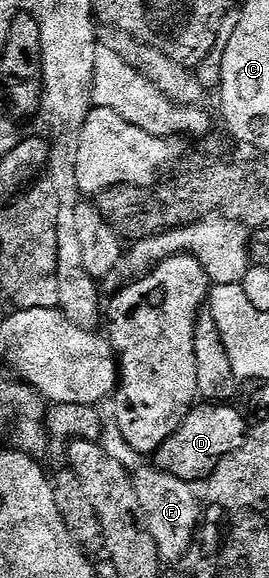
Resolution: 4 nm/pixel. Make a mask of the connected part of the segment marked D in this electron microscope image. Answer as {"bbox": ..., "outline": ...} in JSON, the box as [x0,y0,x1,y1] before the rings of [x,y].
{"bbox":[153,403,248,483],"outline":[[[230,403],[195,404],[183,419],[182,426],[153,454],[153,464],[181,481],[197,483],[201,477],[202,480],[209,478],[220,459],[240,448],[246,438],[248,424],[242,418],[243,410],[234,407]]]}

